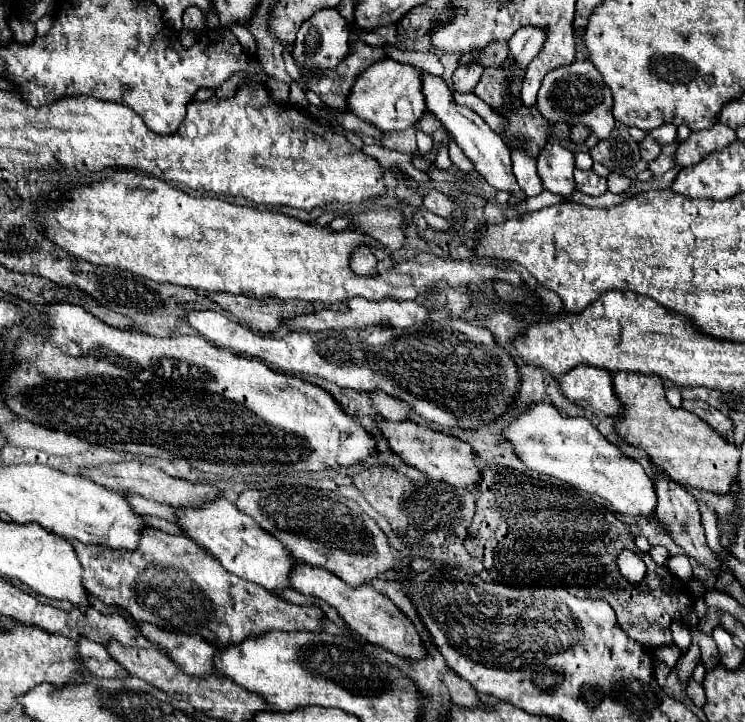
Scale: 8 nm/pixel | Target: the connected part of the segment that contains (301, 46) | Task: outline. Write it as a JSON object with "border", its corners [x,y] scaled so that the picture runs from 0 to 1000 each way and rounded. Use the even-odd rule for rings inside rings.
{"border":[[[434,11],[404,33],[399,55],[393,61],[393,80],[404,94],[450,94],[468,69],[468,53],[471,47],[466,42],[466,28],[450,11]]]}

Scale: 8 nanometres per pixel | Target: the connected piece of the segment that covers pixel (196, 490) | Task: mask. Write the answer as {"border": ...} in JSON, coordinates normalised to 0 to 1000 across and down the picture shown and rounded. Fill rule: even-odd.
{"border":[[[162,640],[162,643],[136,643],[130,648],[109,648],[106,651],[109,659],[125,665],[128,670],[136,670],[138,676],[149,676],[152,681],[165,681],[165,687],[170,684],[187,684],[197,693],[208,693],[208,695],[219,695],[227,701],[254,701],[254,698],[270,698],[272,693],[283,693],[289,687],[294,687],[294,679],[270,668],[251,668],[243,662],[232,662],[227,657],[221,657],[219,651],[200,645],[200,643],[189,643],[189,640]]]}

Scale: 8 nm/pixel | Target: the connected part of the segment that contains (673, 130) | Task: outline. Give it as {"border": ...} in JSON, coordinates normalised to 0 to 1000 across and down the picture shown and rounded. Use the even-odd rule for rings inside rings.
{"border":[[[887,172],[885,177],[874,180],[871,186],[874,186],[887,202],[893,202],[893,199],[901,199],[901,197],[909,194],[909,175],[906,175],[906,172]]]}

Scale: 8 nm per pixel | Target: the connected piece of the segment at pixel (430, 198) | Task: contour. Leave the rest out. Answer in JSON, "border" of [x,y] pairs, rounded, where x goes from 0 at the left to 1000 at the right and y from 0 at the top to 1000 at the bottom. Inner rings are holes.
{"border":[[[576,263],[570,271],[568,271],[568,285],[576,291],[576,294],[581,294],[581,296],[587,296],[587,299],[595,299],[595,302],[603,302],[605,299],[605,294],[608,294],[608,280],[597,271],[597,269],[592,269],[589,263]]]}

